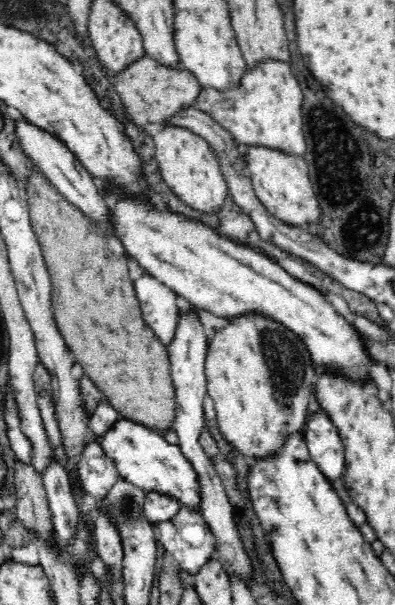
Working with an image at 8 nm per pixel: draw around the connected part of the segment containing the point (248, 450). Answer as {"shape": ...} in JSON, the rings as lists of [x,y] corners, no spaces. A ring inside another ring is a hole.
{"shape":[[[244,314],[227,320],[228,326],[218,329],[213,340],[208,343],[204,363],[207,392],[213,399],[217,427],[223,439],[243,455],[253,459],[271,457],[279,453],[283,441],[291,433],[297,433],[305,426],[309,399],[313,395],[315,380],[320,371],[311,361],[305,343],[279,322],[263,314]]]}

